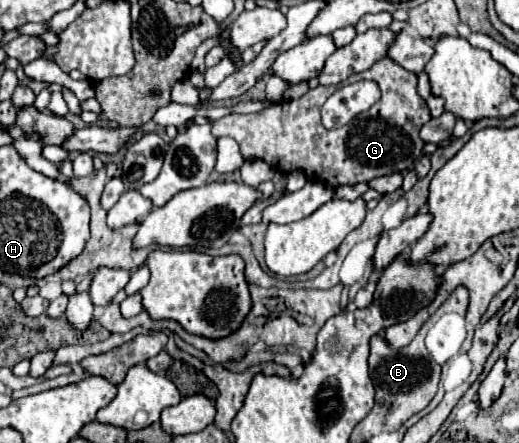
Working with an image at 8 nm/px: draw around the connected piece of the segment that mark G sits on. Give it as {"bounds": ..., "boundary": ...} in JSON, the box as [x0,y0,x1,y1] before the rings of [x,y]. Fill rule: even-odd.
{"bounds":[213,57,431,189],"boundary":[[[383,57],[367,71],[357,73],[355,81],[359,79],[375,81],[381,89],[381,99],[343,127],[325,129],[321,125],[321,105],[333,93],[333,87],[319,85],[301,99],[275,103],[257,113],[231,113],[213,123],[213,135],[233,137],[245,159],[261,159],[283,173],[299,169],[307,179],[325,181],[333,189],[413,169],[425,147],[419,139],[419,129],[431,119],[425,101],[417,93],[417,75]]]}

